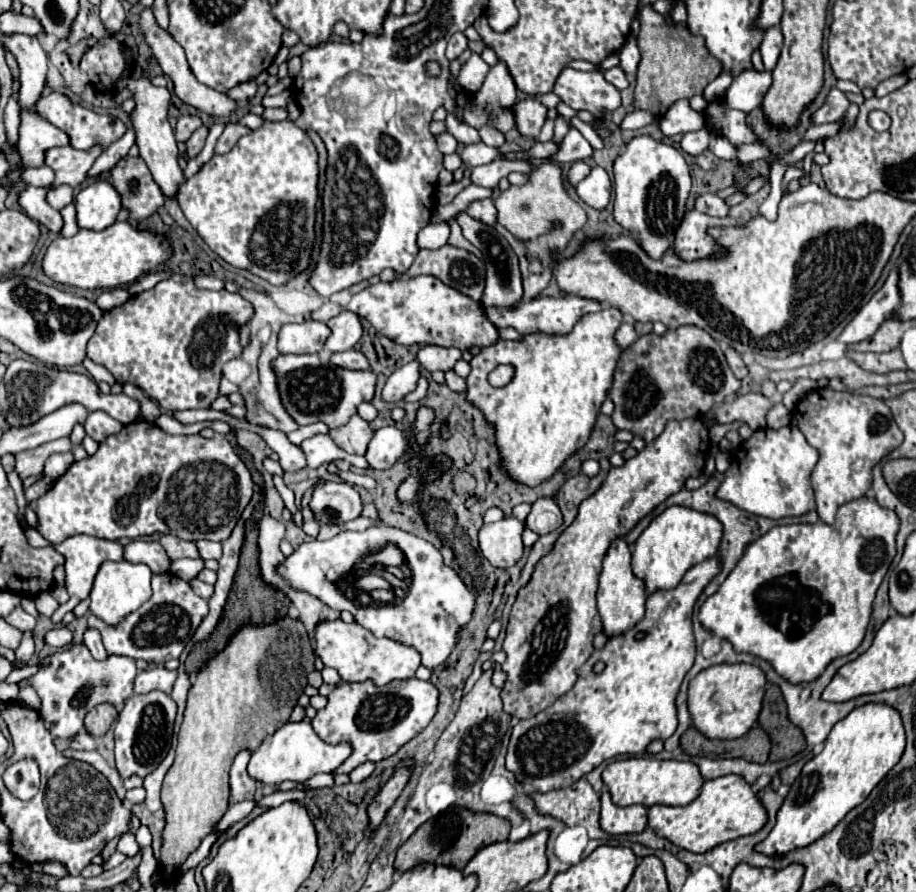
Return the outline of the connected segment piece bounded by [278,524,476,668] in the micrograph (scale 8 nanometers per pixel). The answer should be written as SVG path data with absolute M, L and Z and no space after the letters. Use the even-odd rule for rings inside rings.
M384 524L372 526L364 532L344 530L326 542L306 542L298 550L294 550L292 556L286 558L278 572L286 580L290 580L294 588L314 594L326 606L340 612L348 610L354 620L366 630L370 630L376 638L390 638L416 648L422 656L422 666L426 668L436 668L446 662L446 658L452 654L460 640L460 632L472 620L476 608L476 594L464 584L464 580L454 568L444 564L440 550L432 542ZM388 542L396 544L404 552L406 566L412 572L412 582L402 600L376 602L366 596L366 592L354 588L354 584L350 584L350 578L346 576L362 556L382 550Z

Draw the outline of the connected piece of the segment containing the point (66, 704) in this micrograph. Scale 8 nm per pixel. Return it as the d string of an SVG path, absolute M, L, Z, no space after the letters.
M72 644L70 648L58 650L44 660L28 684L38 692L42 700L42 720L52 736L70 740L78 730L84 728L84 716L98 704L112 704L116 708L124 706L124 700L132 696L136 676L136 660L128 656L110 654L106 660L96 660L84 644Z

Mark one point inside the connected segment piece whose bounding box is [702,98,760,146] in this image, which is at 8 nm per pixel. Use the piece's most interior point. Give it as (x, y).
(723, 121)

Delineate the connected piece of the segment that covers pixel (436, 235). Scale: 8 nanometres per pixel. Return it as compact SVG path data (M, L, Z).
M440 222L440 224L428 224L426 228L420 230L418 234L418 246L420 248L430 248L430 250L436 250L436 248L442 248L448 240L450 232L448 232L448 224L446 222Z

